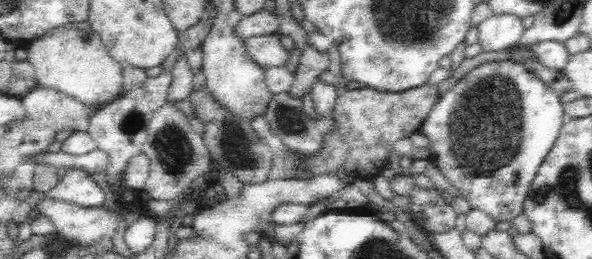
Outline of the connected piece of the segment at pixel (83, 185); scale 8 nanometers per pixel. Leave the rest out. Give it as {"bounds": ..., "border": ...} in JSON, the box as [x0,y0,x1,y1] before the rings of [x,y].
{"bounds":[45,167,105,208],"border":[[[77,167],[66,168],[57,185],[45,195],[81,207],[97,208],[105,203],[105,191],[91,180],[89,172]]]}

